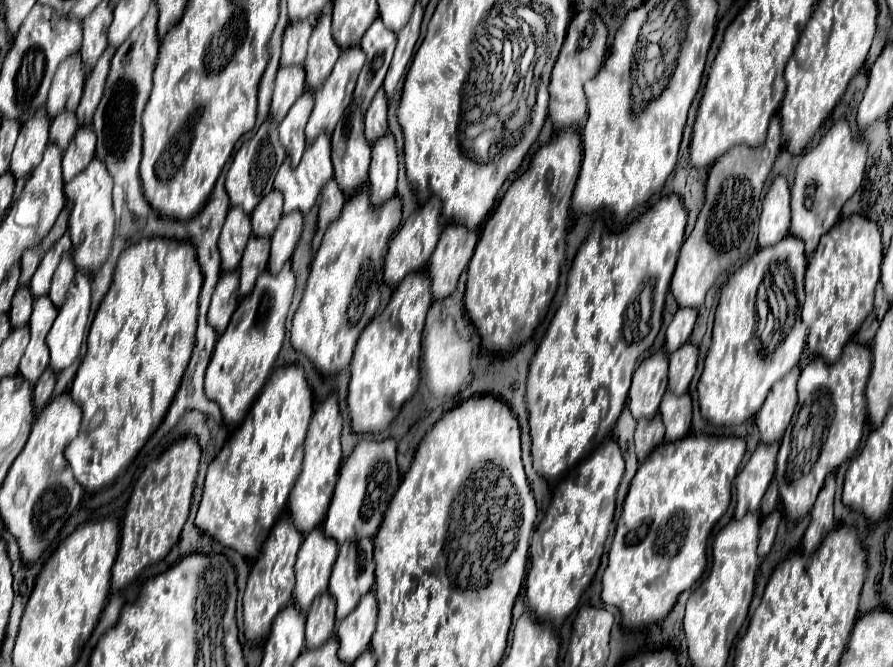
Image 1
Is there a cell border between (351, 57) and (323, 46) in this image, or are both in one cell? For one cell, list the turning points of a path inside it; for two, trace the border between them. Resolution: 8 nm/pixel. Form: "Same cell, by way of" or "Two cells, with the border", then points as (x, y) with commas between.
Two cells, with the border (313, 92), (320, 90), (324, 82), (329, 78), (329, 75), (332, 74), (333, 67), (336, 66), (337, 59), (340, 58), (342, 50)

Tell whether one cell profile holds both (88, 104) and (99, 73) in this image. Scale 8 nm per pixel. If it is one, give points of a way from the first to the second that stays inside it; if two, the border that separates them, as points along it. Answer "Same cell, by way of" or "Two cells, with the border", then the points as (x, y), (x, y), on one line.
Same cell, by way of (88, 93)

